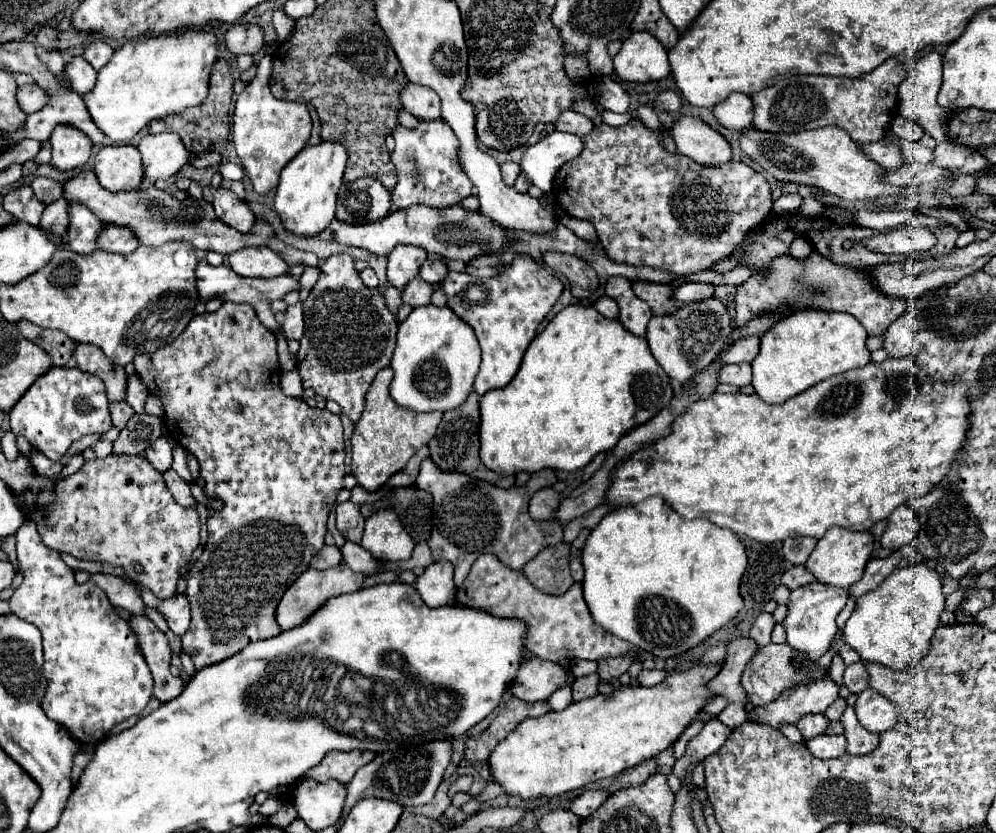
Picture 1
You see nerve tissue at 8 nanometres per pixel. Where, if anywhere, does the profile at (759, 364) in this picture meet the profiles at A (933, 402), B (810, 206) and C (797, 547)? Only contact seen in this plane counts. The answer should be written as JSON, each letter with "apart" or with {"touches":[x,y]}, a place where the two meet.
{"A":{"touches":[809,387]},"B":"apart","C":"apart"}

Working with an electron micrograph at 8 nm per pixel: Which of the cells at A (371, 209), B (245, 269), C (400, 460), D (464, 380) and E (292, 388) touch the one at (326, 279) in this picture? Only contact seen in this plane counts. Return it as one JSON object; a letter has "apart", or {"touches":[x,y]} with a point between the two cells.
{"A":"apart","B":"apart","C":{"touches":[367,391]},"D":{"touches":[395,344]},"E":{"touches":[300,378]}}

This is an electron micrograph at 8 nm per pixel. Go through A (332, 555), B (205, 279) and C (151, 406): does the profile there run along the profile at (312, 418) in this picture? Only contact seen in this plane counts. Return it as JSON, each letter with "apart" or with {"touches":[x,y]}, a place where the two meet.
{"A":{"touches":[314,554]},"B":{"touches":[252,307]},"C":{"touches":[160,401]}}

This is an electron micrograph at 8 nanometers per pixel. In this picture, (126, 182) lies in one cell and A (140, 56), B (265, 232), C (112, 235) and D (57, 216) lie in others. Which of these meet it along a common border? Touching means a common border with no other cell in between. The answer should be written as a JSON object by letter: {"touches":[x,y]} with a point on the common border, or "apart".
{"A":{"touches":[123,143]},"B":{"touches":[114,191]},"C":"apart","D":"apart"}

